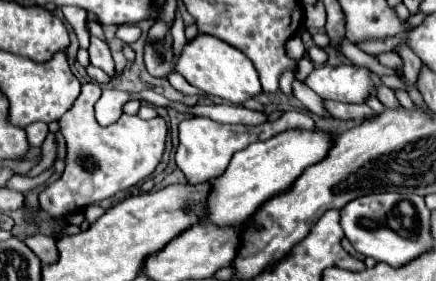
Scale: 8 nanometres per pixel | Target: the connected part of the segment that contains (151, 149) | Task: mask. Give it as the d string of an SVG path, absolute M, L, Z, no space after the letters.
M85 83L73 107L59 119L61 133L67 141L65 171L59 181L49 185L41 195L41 209L51 217L63 217L73 211L85 209L91 203L99 203L115 193L133 187L149 177L161 161L167 139L167 123L161 117L143 121L137 115L123 115L113 125L101 127L93 115L93 107L99 99L99 85Z

